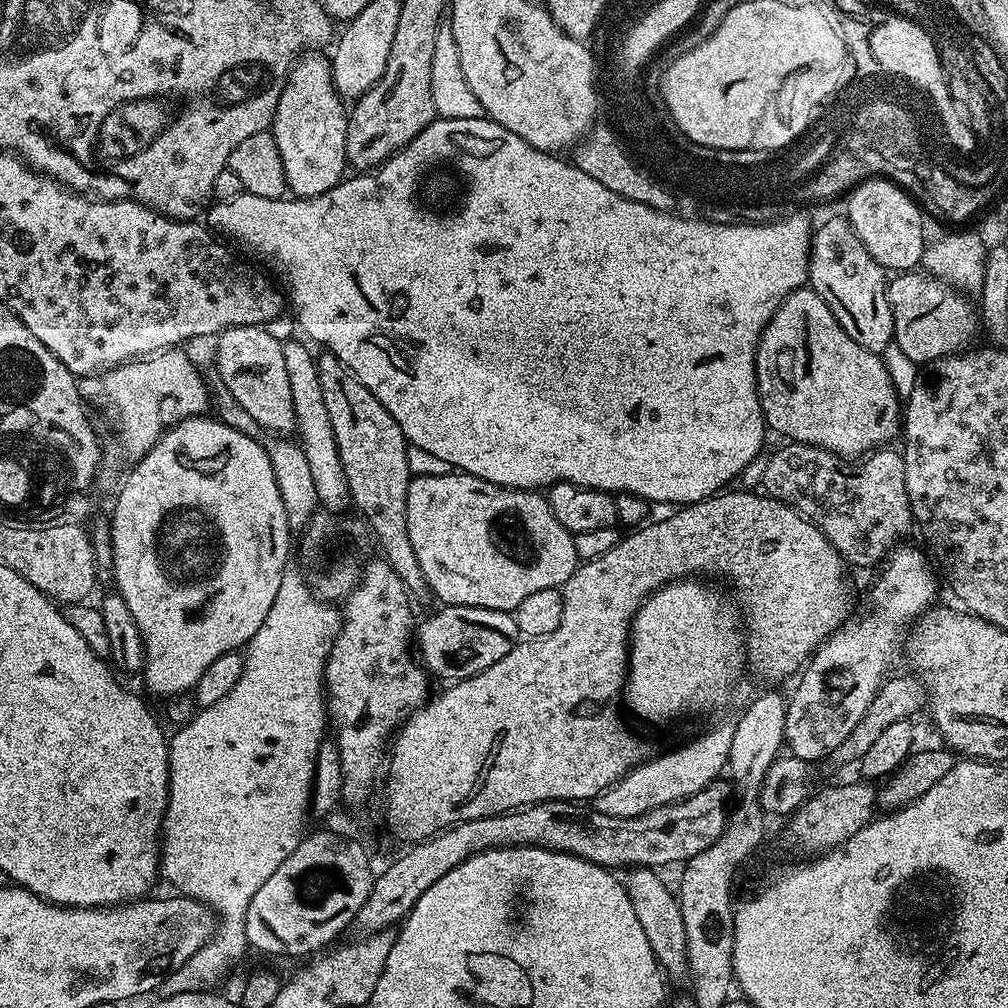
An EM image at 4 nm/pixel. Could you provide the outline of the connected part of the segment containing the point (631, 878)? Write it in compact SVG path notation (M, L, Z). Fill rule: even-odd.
M633 867L624 878L625 888L630 894L631 904L654 950L661 971L669 978L686 978L689 975L686 928L679 897L660 878L661 873L651 868Z

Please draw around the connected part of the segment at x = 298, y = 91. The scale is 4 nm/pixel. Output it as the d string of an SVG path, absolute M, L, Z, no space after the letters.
M308 50L297 59L284 81L270 129L282 158L284 183L296 198L326 194L346 176L346 130L349 113L343 108L327 55Z

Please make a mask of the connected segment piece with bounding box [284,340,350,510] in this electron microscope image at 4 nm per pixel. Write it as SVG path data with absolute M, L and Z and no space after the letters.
M287 341L284 344L286 374L290 378L290 395L294 397L296 431L300 448L306 454L310 475L314 477L316 499L325 509L340 510L349 503L348 483L342 470L342 458L338 454L338 442L334 438L334 426L330 426L330 414L326 414L326 401L322 399L322 386L318 382L316 356L307 343Z

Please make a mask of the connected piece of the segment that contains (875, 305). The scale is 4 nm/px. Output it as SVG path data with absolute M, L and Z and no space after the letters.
M843 215L832 216L824 225L817 227L812 234L812 253L808 256L808 284L830 306L834 318L858 342L858 346L866 346L866 350L883 354L894 340L894 318L888 301L888 280L886 269L874 259L870 250L862 246L858 234L852 229L852 224Z

